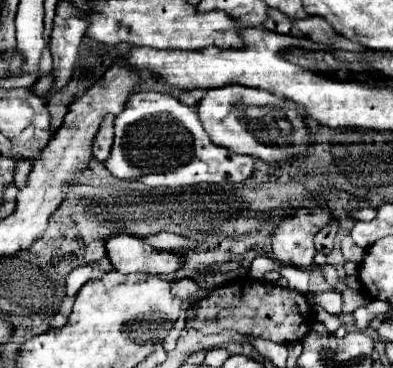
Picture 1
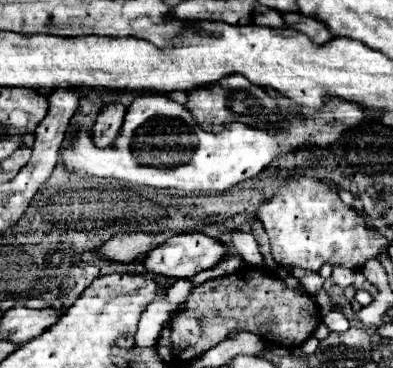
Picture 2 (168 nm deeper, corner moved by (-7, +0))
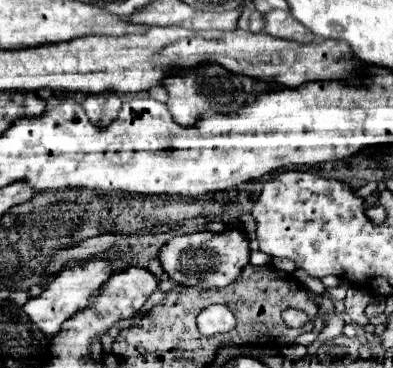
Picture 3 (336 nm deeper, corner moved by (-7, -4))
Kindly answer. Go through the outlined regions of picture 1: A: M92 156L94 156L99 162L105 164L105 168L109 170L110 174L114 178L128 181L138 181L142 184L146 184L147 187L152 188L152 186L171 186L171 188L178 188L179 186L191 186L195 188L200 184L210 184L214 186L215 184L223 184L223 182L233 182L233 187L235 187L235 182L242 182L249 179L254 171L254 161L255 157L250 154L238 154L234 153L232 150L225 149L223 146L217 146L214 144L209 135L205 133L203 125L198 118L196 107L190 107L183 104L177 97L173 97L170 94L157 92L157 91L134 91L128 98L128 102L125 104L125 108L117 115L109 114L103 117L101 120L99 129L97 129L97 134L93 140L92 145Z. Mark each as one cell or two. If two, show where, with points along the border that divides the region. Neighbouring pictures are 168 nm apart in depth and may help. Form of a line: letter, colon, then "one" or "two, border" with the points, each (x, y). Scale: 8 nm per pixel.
A: two, border (116, 115), (113, 120), (112, 146), (104, 162)

